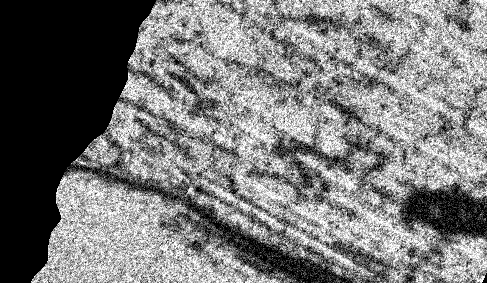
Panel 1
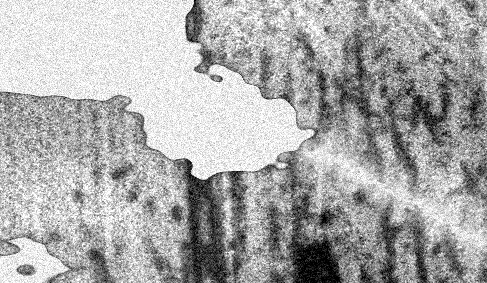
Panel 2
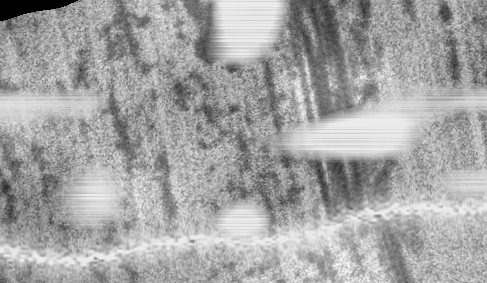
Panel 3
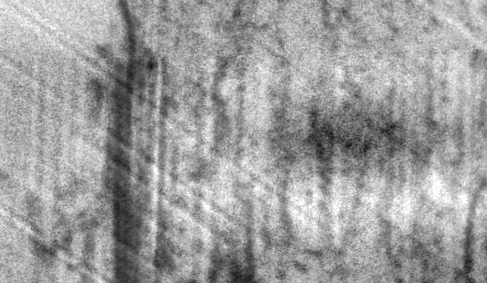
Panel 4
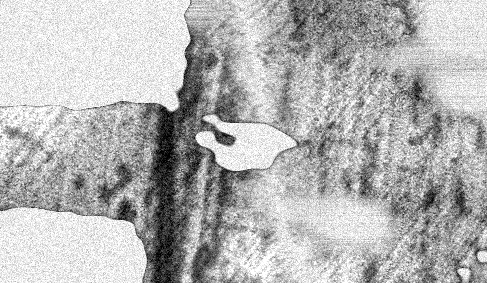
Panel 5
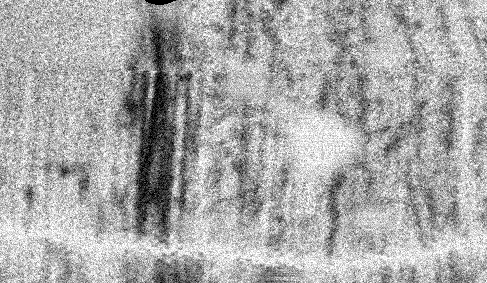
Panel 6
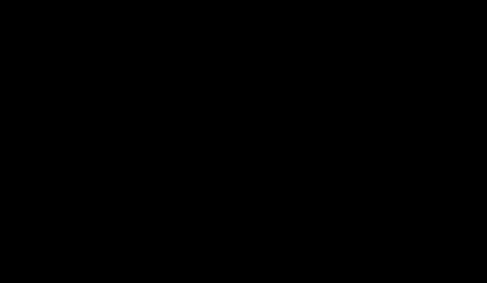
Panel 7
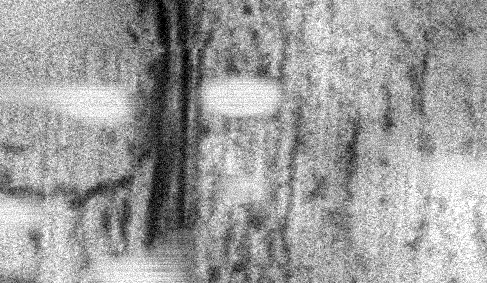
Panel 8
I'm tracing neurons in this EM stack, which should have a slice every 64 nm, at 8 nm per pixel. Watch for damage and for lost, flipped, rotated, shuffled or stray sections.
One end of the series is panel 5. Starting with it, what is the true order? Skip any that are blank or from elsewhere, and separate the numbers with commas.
5, 4, 1, 2, 6, 3, 8

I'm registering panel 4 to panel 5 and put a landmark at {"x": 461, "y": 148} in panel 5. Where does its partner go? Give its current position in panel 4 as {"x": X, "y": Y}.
{"x": 416, "y": 148}

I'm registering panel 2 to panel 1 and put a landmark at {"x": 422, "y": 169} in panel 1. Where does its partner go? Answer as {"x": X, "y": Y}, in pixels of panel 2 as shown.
{"x": 348, "y": 253}

